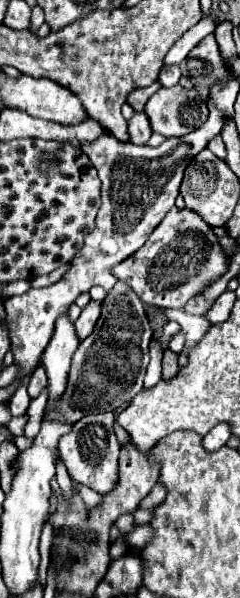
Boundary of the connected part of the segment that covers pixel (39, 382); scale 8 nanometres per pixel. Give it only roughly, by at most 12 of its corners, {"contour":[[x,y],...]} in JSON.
{"contour":[[43,366],[33,372],[27,386],[29,396],[37,398],[47,386],[47,372]]}

